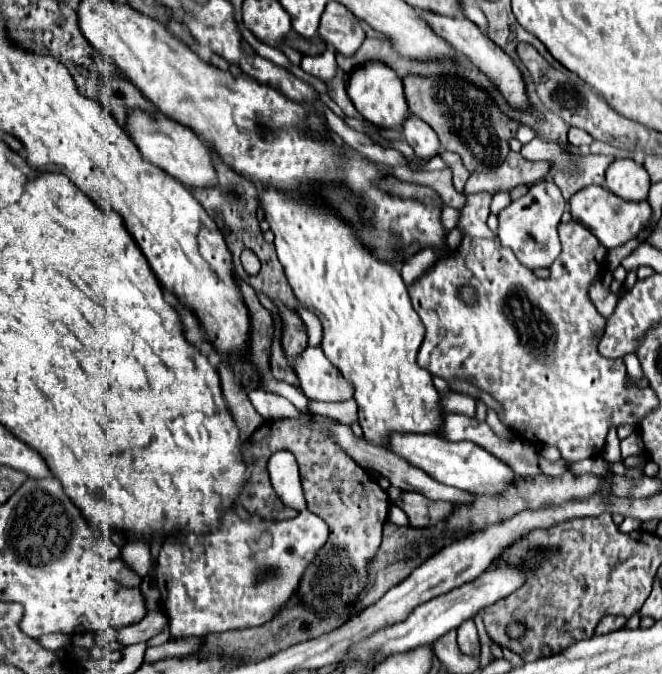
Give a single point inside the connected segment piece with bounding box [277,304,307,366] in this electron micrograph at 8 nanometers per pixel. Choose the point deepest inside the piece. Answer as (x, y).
(294, 341)

